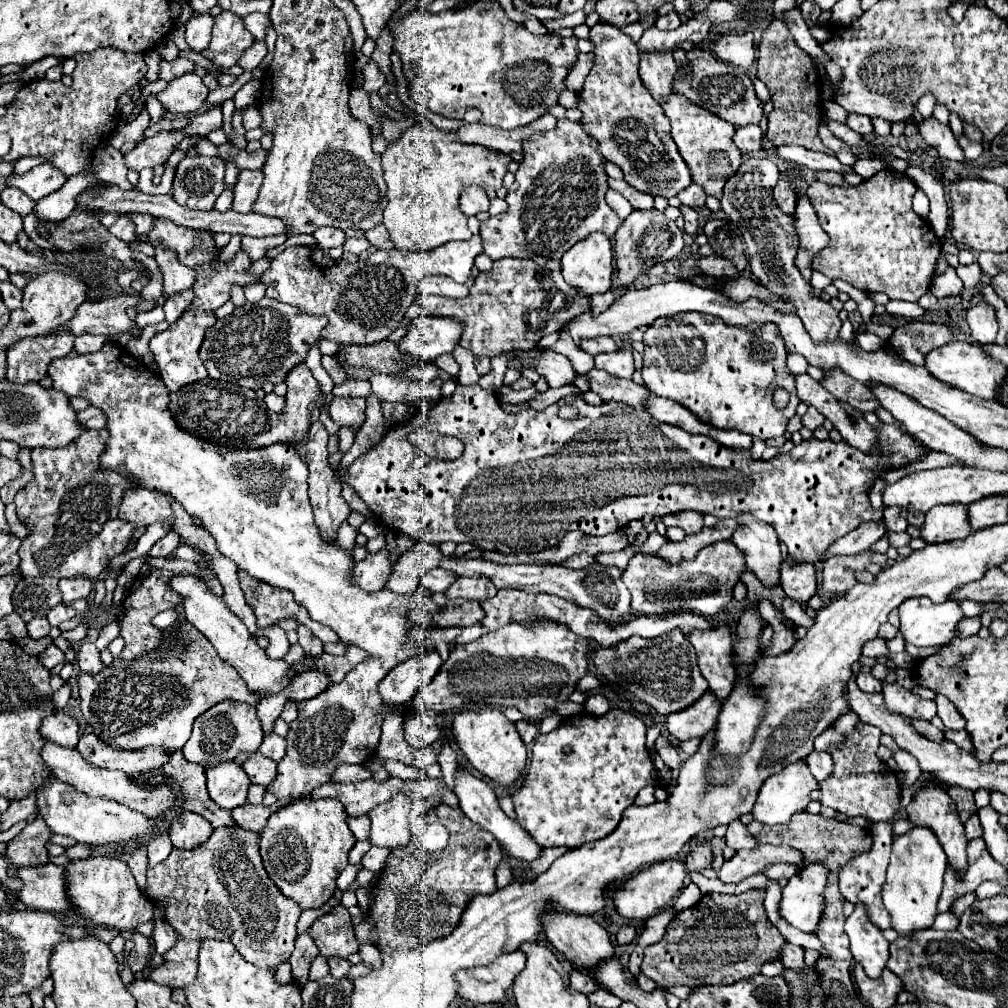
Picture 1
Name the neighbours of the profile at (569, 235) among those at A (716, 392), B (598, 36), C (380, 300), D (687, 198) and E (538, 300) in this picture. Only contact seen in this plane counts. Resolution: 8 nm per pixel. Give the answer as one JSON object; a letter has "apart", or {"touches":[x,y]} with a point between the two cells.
{"A":"apart","B":{"touches":[591,140]},"C":{"touches":[481,242]},"D":"apart","E":{"touches":[527,259]}}

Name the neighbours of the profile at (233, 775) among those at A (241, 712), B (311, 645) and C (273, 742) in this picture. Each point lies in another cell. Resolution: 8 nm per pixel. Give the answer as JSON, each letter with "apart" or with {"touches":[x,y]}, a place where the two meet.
{"A":{"touches":[219,763]},"B":"apart","C":"apart"}

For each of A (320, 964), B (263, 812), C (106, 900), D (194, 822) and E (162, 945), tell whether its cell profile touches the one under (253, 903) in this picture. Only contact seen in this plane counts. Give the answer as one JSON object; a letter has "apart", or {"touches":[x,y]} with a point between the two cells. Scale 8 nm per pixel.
{"A":"apart","B":{"touches":[246,828]},"C":{"touches":[148,898]},"D":{"touches":[196,846]},"E":{"touches":[174,931]}}

